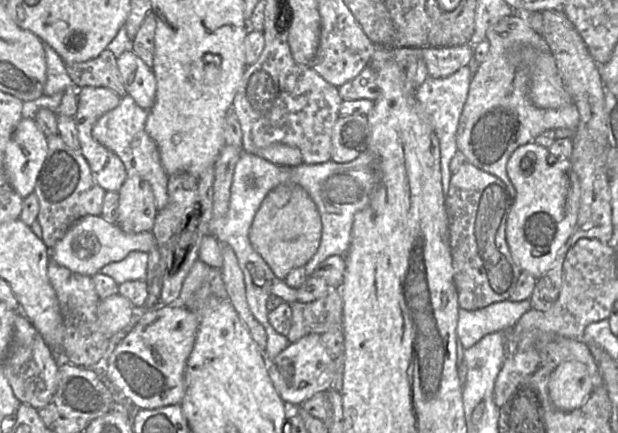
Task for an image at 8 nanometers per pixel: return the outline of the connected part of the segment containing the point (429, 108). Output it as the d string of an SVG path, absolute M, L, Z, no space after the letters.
M467 65L444 78L431 78L428 76L415 92L415 97L428 115L434 132L439 140L444 198L447 196L449 190L451 177L450 162L458 150L456 145L457 130L462 109L468 95L470 81L471 71L470 67Z

